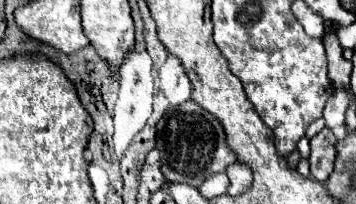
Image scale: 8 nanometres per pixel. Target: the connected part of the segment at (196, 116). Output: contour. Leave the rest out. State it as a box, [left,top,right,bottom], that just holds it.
[157,100,237,186]

